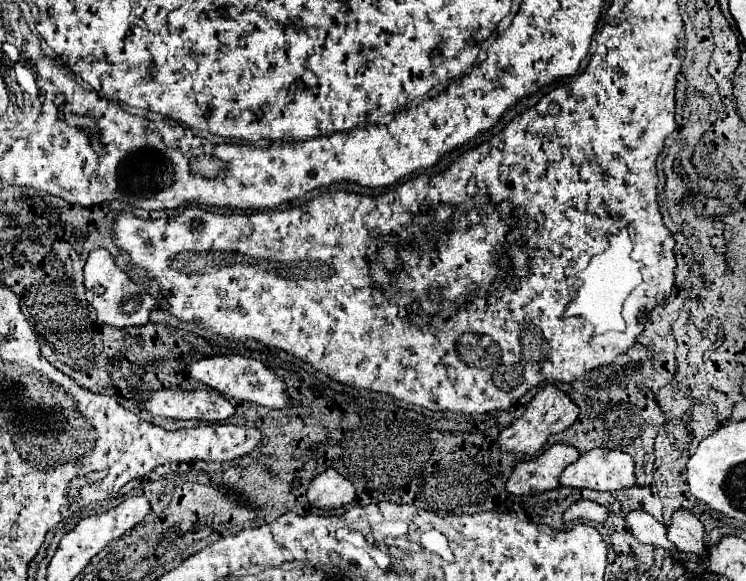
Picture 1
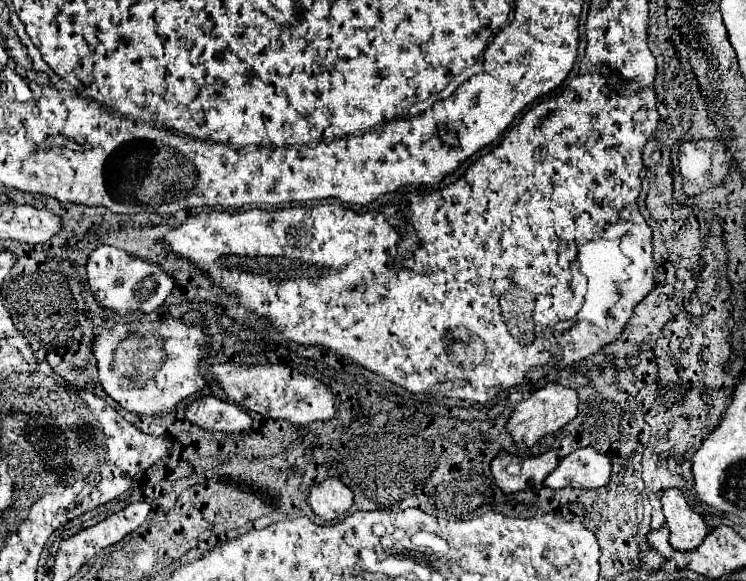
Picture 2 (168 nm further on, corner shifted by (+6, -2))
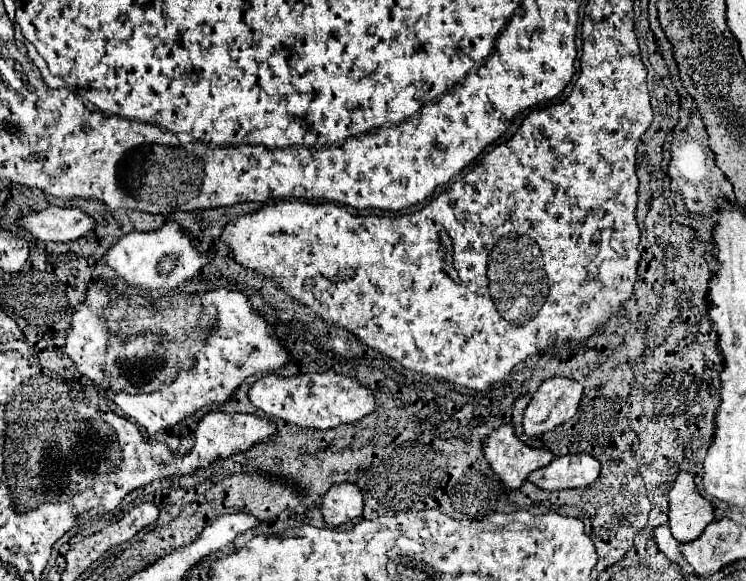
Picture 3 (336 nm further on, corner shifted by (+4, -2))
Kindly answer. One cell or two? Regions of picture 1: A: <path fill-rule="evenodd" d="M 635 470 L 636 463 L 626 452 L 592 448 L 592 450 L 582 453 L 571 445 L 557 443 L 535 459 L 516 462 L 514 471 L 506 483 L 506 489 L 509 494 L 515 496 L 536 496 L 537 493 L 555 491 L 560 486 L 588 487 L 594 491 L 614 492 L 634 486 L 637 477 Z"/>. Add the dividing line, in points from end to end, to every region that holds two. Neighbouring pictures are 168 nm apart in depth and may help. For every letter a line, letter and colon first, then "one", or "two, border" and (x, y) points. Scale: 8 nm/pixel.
A: two, border (582, 453), (561, 471), (559, 477), (561, 485)

